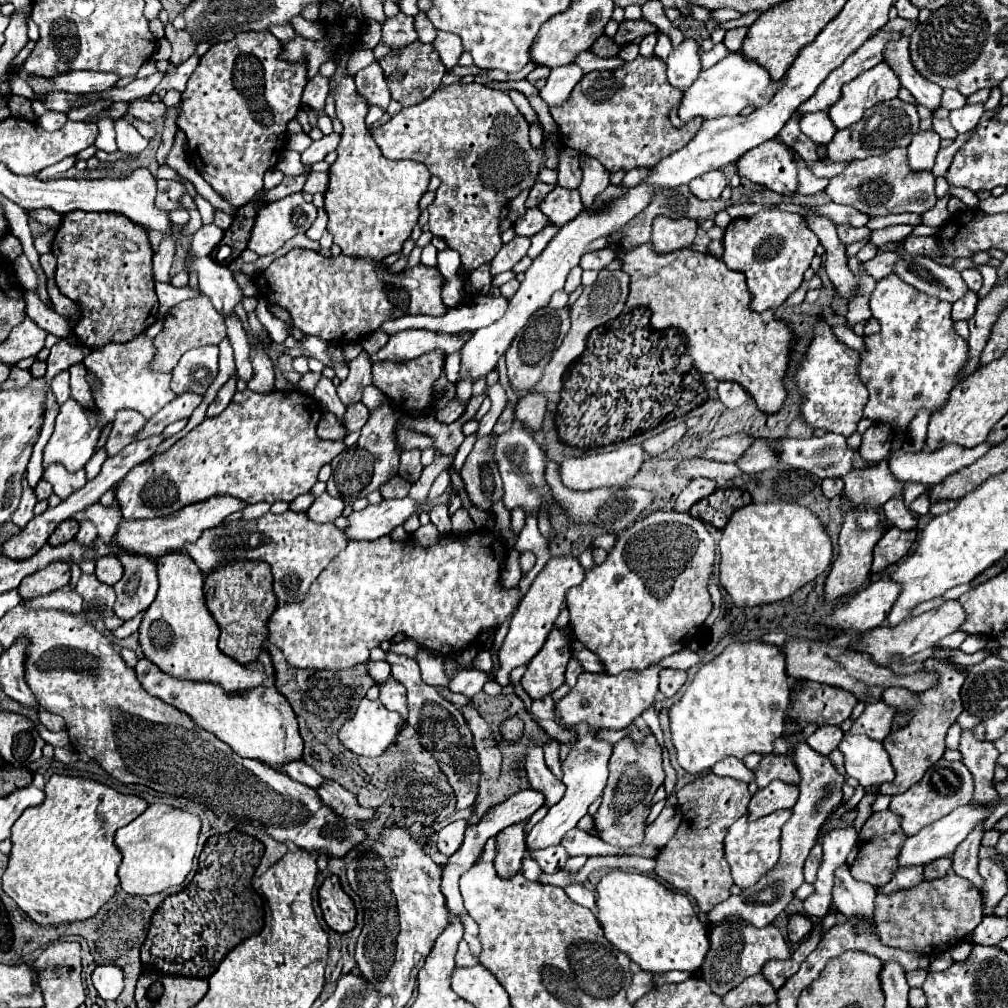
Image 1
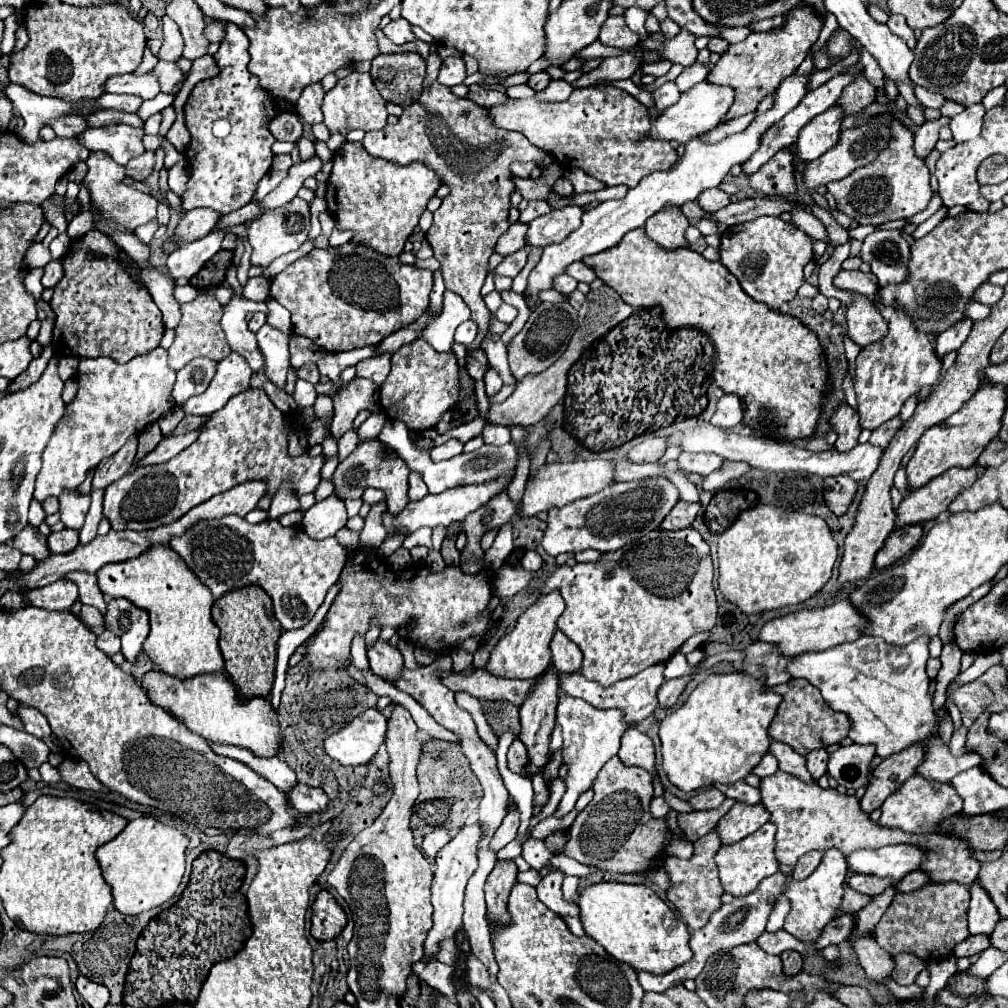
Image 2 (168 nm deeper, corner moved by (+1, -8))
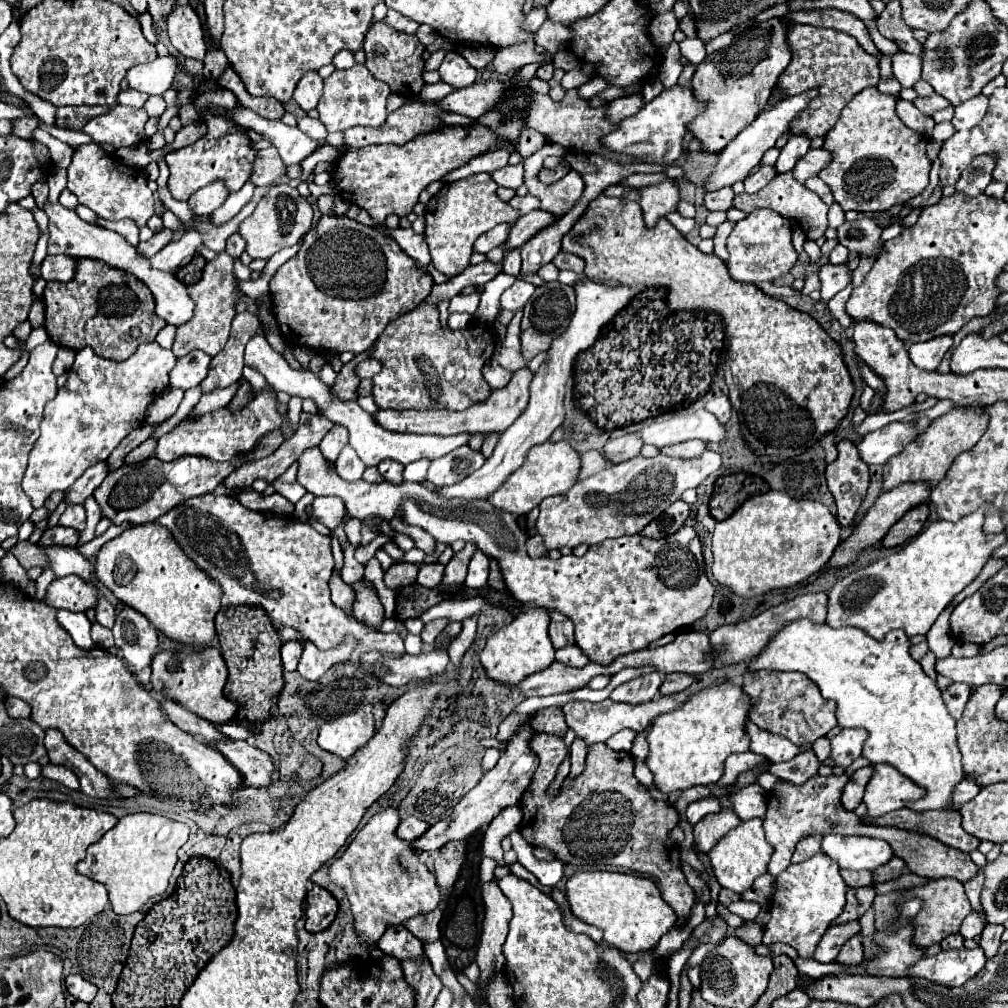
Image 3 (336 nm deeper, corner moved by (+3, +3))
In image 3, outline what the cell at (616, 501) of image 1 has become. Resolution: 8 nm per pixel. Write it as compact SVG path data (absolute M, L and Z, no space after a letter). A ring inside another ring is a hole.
M706 450L702 456L690 460L670 458L664 454L658 454L656 458L636 456L576 482L566 494L542 500L536 522L538 534L542 536L546 550L562 546L574 548L578 544L592 546L606 538L638 534L674 500L678 500L686 488L696 488L720 468L722 456L712 450Z

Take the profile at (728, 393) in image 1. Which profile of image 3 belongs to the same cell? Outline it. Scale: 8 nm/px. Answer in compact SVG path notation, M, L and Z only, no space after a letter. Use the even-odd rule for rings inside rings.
M728 396L710 398L710 400L706 402L706 406L704 406L704 408L706 408L708 412L712 412L712 414L718 418L718 422L722 422L722 424L726 424L726 422L728 422L730 412L732 412L732 406L730 406Z

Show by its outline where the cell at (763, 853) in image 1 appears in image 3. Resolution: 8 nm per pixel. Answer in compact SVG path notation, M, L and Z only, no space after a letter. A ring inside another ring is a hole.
M752 818L750 822L742 822L738 828L730 830L710 852L708 858L712 862L714 874L720 882L722 888L734 890L734 892L744 892L752 886L752 882L766 874L766 866L770 862L772 856L772 846L766 842L764 838L764 830L762 830L762 820L760 818Z

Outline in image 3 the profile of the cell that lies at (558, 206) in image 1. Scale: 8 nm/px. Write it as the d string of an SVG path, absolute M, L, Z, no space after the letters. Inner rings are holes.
M532 210L526 216L522 216L518 222L514 222L512 232L510 232L508 240L506 240L506 246L508 248L522 246L530 236L534 236L538 230L542 230L542 228L546 228L550 224L554 224L554 216L550 216L550 212Z

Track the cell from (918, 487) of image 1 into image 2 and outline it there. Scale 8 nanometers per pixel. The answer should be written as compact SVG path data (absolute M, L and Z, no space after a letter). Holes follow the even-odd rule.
M900 467L894 477L894 486L900 491L903 497L909 495L913 490L908 489L908 481L905 468Z

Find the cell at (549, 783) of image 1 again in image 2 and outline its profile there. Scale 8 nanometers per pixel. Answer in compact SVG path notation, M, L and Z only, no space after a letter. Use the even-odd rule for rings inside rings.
M514 739L514 743L508 749L508 769L518 775L524 775L524 761L528 761L524 743L520 739Z

